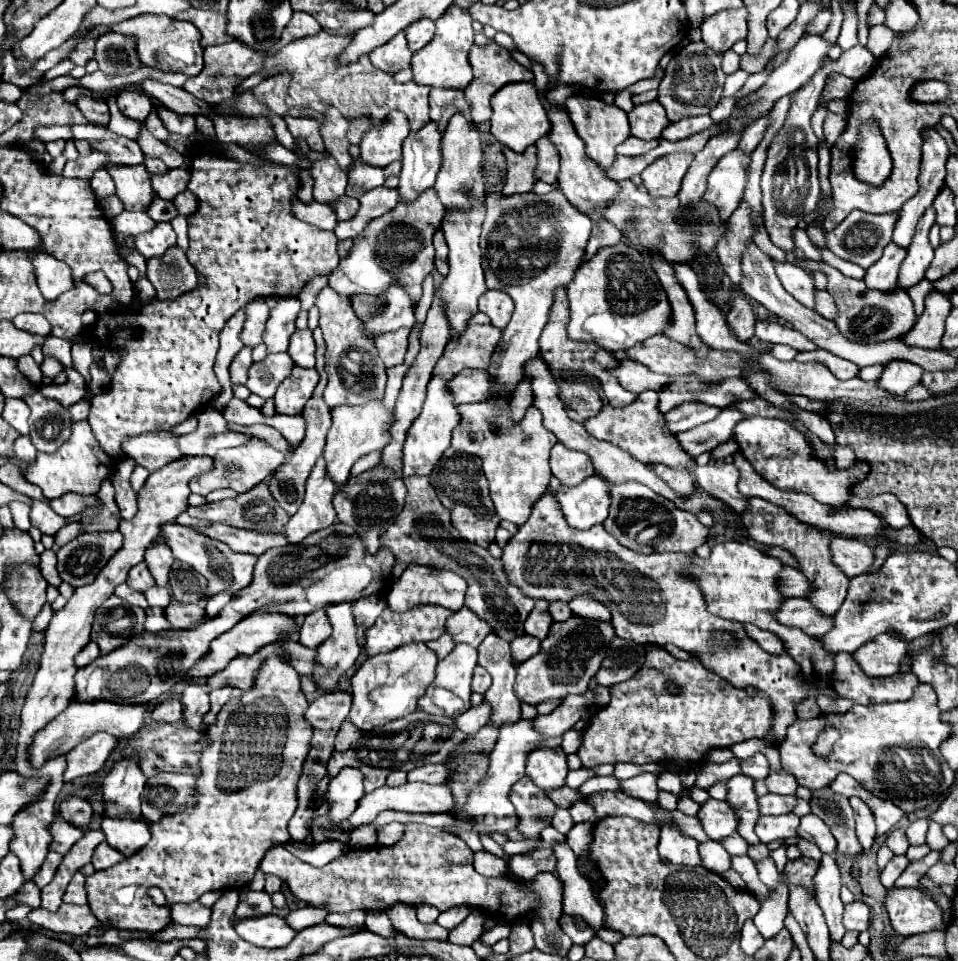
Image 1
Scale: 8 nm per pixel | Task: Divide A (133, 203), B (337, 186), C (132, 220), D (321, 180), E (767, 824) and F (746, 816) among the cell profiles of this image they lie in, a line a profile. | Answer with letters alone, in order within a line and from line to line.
A
B D
C
E
F

